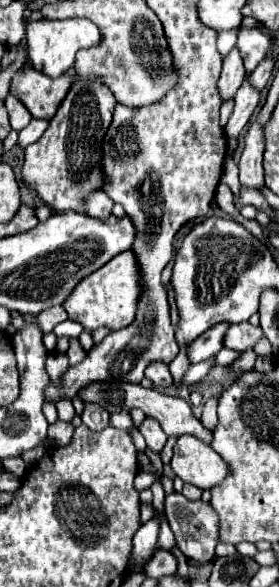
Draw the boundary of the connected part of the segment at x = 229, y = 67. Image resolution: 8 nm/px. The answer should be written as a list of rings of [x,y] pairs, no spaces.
[[[232,48],[230,54],[222,62],[222,74],[220,74],[220,80],[218,80],[218,90],[220,90],[222,102],[228,102],[228,100],[234,98],[234,94],[240,88],[244,78],[246,78],[246,72],[244,72],[244,66],[242,66],[242,58],[240,58],[238,50]]]

